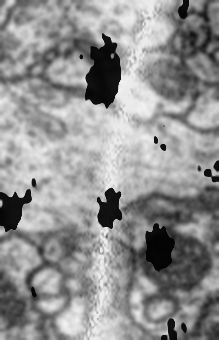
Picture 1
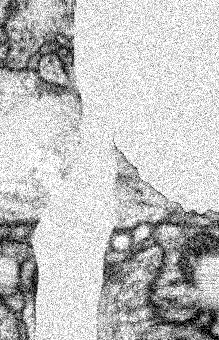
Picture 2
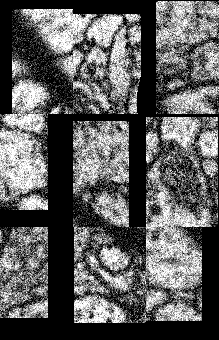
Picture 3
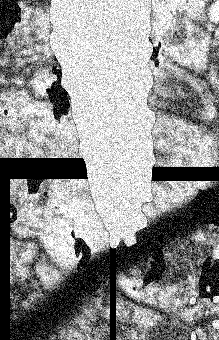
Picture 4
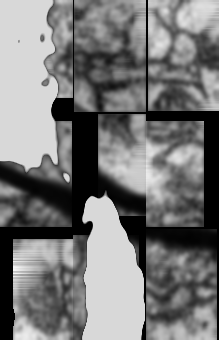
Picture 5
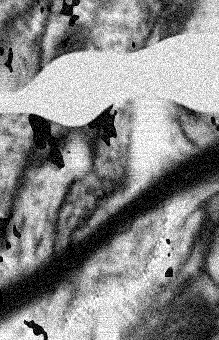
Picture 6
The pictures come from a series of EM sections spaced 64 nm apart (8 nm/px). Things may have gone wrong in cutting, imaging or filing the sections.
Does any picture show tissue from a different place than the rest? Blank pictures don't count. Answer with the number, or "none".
6

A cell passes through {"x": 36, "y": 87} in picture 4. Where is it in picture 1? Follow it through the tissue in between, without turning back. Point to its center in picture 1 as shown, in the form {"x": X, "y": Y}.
{"x": 75, "y": 69}

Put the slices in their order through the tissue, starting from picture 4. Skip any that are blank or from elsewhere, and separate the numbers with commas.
4, 2, 1, 3, 5

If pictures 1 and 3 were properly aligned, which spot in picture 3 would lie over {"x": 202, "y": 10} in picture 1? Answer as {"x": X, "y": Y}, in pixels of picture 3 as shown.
{"x": 108, "y": 45}

